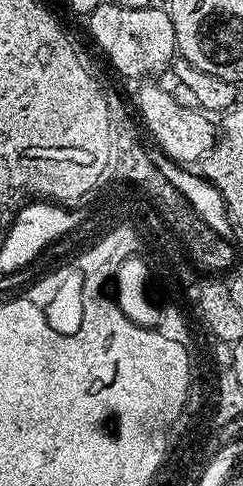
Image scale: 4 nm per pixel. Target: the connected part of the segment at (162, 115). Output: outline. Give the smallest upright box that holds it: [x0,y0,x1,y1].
[134,85,218,166]

